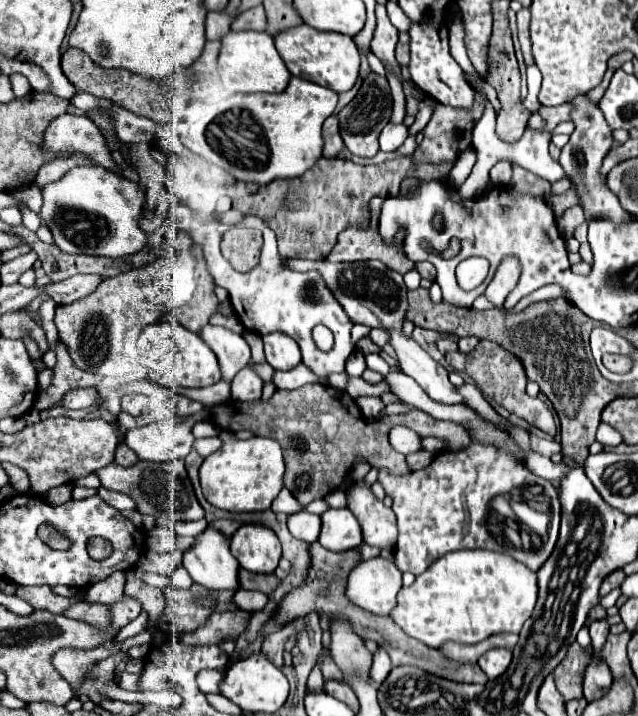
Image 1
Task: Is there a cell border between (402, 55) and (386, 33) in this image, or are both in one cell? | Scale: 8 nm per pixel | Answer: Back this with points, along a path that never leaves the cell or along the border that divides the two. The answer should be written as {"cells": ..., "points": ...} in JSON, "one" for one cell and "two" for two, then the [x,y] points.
{"cells":"two","points":[[398,32],[398,42],[395,48],[395,58],[397,59],[398,65],[402,67]]}

